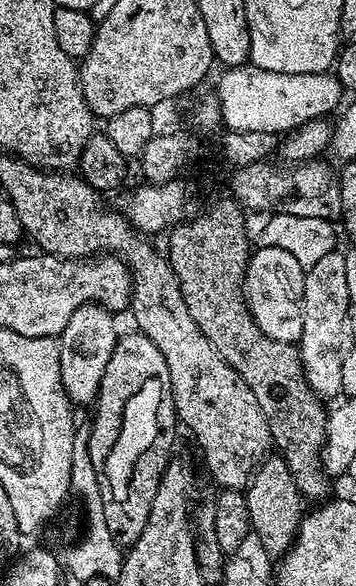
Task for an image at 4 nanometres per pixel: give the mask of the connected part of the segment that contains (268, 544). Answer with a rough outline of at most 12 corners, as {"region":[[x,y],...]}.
{"region":[[280,456],[244,491],[252,533],[274,560],[289,553],[303,499]]}

